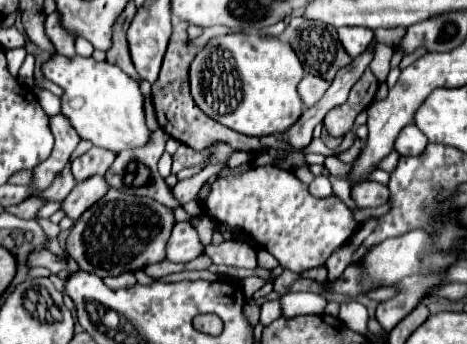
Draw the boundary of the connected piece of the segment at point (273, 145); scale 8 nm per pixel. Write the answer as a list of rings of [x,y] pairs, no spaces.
[[[173,17],[173,35],[169,39],[169,47],[167,47],[167,53],[165,53],[165,59],[163,59],[163,67],[161,67],[159,79],[157,79],[157,83],[153,83],[153,105],[155,105],[155,111],[157,111],[157,119],[159,119],[161,129],[165,133],[169,133],[173,139],[185,143],[187,147],[191,147],[195,151],[201,151],[205,147],[211,147],[211,145],[223,141],[223,143],[231,145],[233,149],[245,151],[245,153],[261,151],[265,147],[267,149],[287,151],[287,157],[281,161],[281,169],[293,169],[307,165],[304,154],[291,147],[289,143],[279,141],[279,137],[247,137],[247,135],[241,135],[237,131],[229,131],[229,127],[223,127],[221,123],[209,119],[193,103],[193,97],[191,97],[191,91],[189,91],[189,63],[193,61],[193,55],[197,55],[197,49],[199,47],[189,45],[187,27],[189,27],[189,23],[183,23],[181,19]]]

